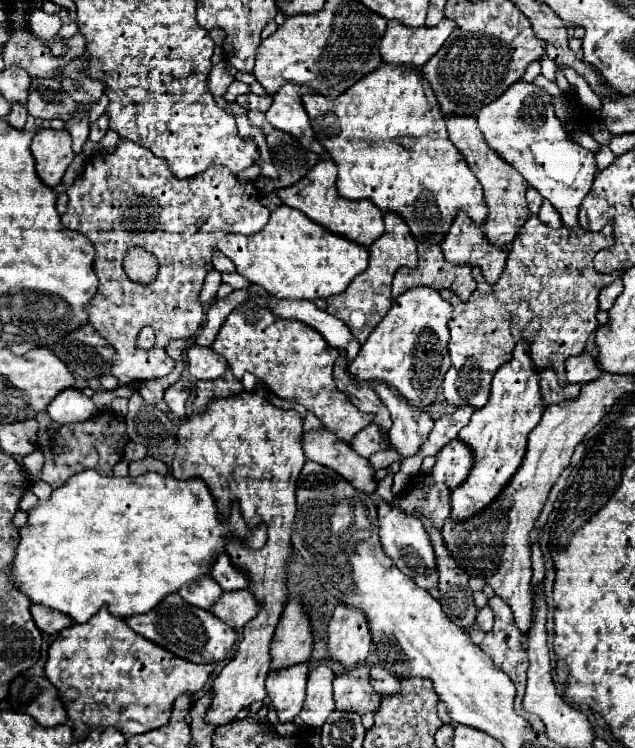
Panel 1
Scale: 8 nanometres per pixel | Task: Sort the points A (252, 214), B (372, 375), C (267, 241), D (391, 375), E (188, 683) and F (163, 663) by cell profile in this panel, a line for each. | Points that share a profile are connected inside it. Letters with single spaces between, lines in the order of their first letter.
A
B D
C
E F

